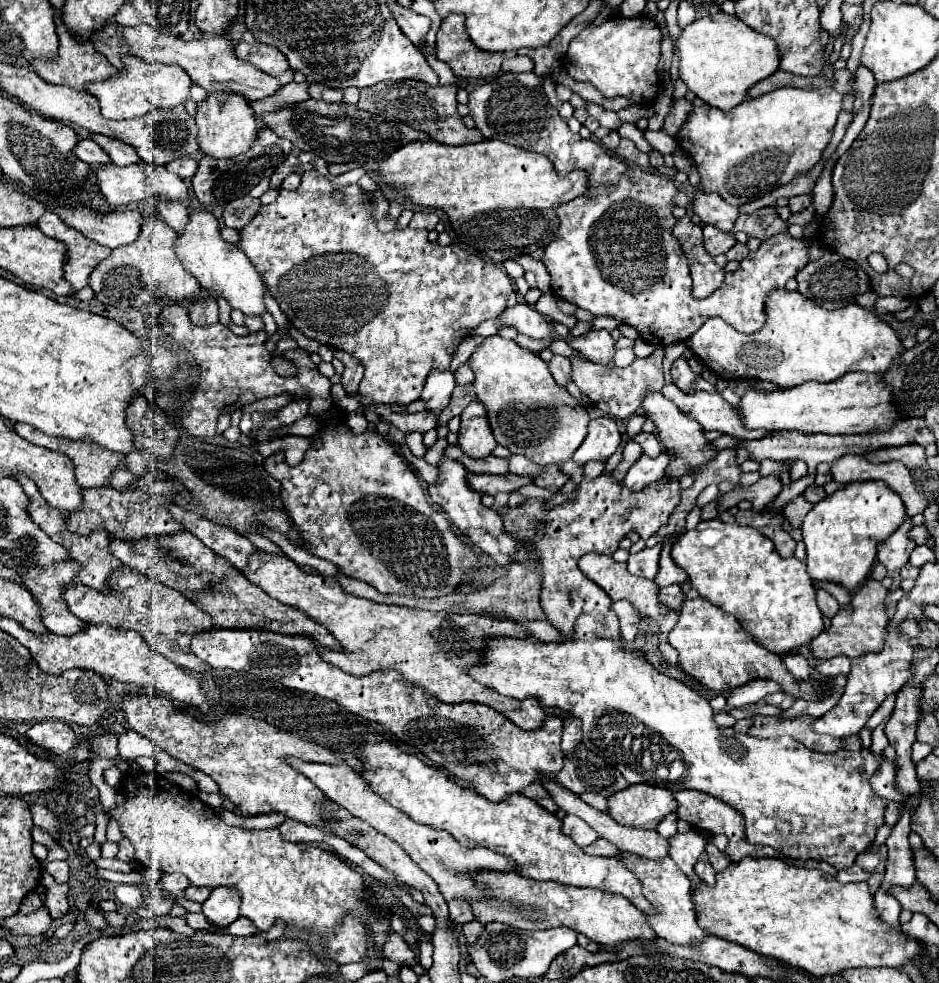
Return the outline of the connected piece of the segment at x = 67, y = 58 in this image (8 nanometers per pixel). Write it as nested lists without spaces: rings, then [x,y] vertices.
[[[60,13],[56,15],[56,31],[58,31],[58,39],[60,39],[60,47],[58,47],[58,57],[52,61],[34,61],[32,67],[36,69],[36,73],[46,79],[46,83],[54,83],[54,85],[66,85],[70,89],[76,91],[84,91],[86,93],[86,85],[88,83],[96,83],[96,81],[104,81],[108,77],[114,77],[118,73],[118,69],[102,55],[94,49],[92,43],[82,43],[78,41],[68,29],[66,25],[60,21]]]

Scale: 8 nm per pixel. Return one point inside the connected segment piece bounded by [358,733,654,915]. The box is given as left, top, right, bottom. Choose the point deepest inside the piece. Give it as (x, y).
(519, 828)

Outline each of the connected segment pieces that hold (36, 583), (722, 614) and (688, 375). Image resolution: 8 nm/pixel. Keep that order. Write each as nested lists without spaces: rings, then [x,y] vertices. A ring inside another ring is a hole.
[[[66,561],[66,563],[54,563],[52,567],[24,569],[22,579],[24,579],[24,585],[32,591],[32,595],[42,603],[42,621],[48,625],[48,631],[52,631],[56,635],[74,635],[86,627],[86,623],[82,619],[78,619],[66,607],[66,601],[62,599],[62,591],[66,591],[66,587],[78,583],[78,563]]]
[[[684,599],[678,611],[678,623],[668,633],[668,643],[678,651],[678,667],[714,691],[726,691],[740,687],[752,679],[772,679],[782,685],[782,691],[792,697],[804,697],[802,683],[794,681],[784,669],[782,659],[764,647],[756,645],[750,633],[746,633],[738,619],[708,599]]]
[[[678,357],[674,363],[672,363],[672,381],[678,389],[682,389],[684,393],[694,393],[694,381],[696,381],[696,373],[688,367],[686,363],[686,357]]]

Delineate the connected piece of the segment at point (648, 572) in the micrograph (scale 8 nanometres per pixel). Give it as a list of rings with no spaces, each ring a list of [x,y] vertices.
[[[662,543],[654,545],[654,547],[644,547],[638,553],[630,553],[628,557],[628,571],[632,575],[640,575],[646,579],[654,579],[656,571],[658,571],[658,557],[660,557],[660,549]]]

